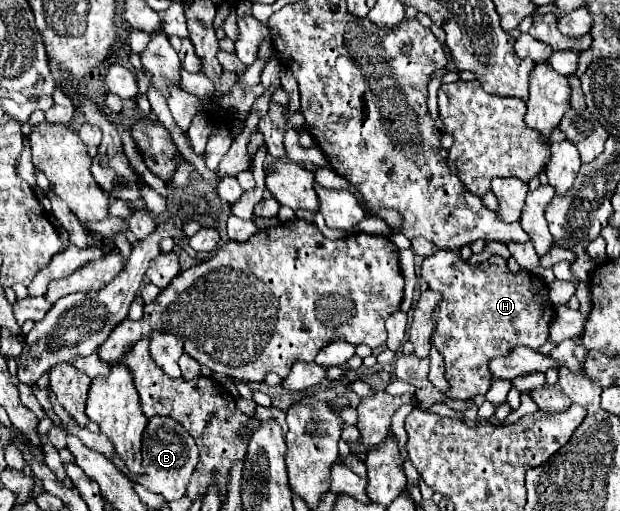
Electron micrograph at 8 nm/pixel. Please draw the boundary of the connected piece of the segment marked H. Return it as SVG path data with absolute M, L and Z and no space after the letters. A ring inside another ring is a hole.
M436 249L430 257L426 257L422 263L420 275L432 291L438 291L442 295L442 299L434 311L436 327L430 337L430 345L440 351L440 355L444 357L444 363L446 363L446 379L450 383L450 391L446 393L446 397L466 399L466 397L486 395L486 391L490 389L490 383L484 383L486 381L484 375L490 375L488 359L506 355L516 345L526 345L530 349L538 349L540 345L546 343L552 315L544 315L544 313L550 311L554 305L548 299L548 285L540 277L536 277L528 271L512 273L506 265L506 259L502 259L498 255L490 257L488 261L482 261L478 265L468 265L452 249Z

